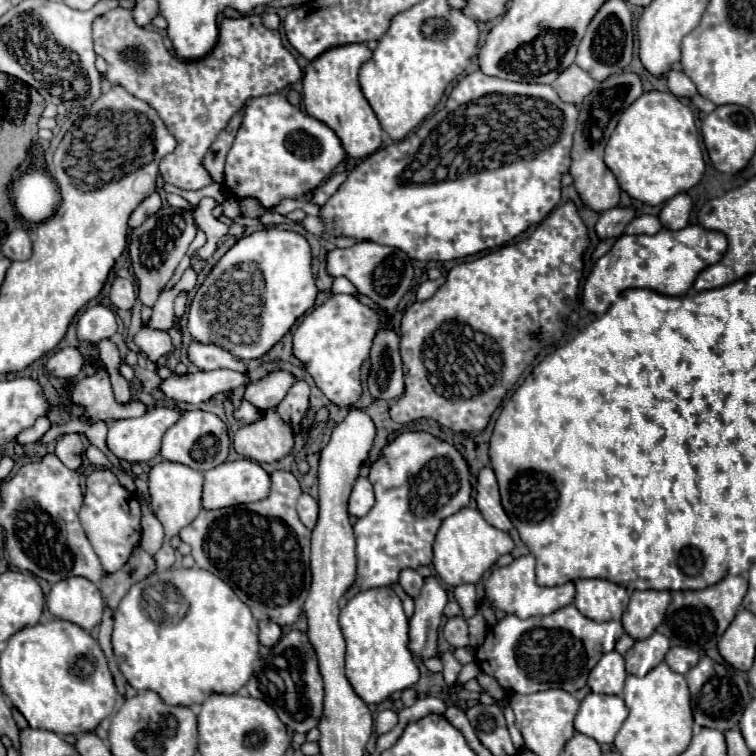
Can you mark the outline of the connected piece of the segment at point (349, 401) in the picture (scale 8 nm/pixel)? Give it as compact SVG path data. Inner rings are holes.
M332 294L322 306L308 312L294 332L294 356L312 376L324 396L340 406L352 408L362 394L360 370L370 356L372 340L382 326L380 312L350 294Z

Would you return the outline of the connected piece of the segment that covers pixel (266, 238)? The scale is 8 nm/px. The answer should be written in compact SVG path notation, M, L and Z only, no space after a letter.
M260 230L240 238L206 276L190 304L188 332L196 342L216 344L236 358L260 358L314 306L316 294L306 238L290 230Z

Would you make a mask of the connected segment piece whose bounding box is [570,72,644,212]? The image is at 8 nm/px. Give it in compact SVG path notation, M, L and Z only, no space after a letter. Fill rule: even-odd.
M620 72L608 76L604 82L600 82L582 102L580 106L580 118L578 118L578 130L574 134L574 146L572 146L572 166L570 174L574 176L574 186L578 194L582 196L584 204L590 206L596 212L604 212L618 206L620 200L620 186L612 170L604 164L604 146L614 132L620 114L624 108L628 108L634 100L638 100L644 94L642 80L634 72Z

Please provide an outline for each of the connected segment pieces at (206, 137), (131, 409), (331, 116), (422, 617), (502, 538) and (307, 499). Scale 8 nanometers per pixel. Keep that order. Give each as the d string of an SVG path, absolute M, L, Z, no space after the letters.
M114 8L112 12L106 12L104 16L94 20L94 50L108 62L106 78L112 84L124 84L124 88L132 96L150 104L166 124L168 132L176 138L174 152L166 154L160 160L160 174L164 182L182 190L200 190L212 184L200 160L204 158L204 152L208 152L208 146L216 140L216 136L226 128L230 118L242 108L248 98L280 92L302 78L302 70L290 50L284 48L280 32L264 28L260 16L244 16L238 20L224 18L220 22L220 42L216 42L212 52L200 60L186 62L170 54L158 32L136 26L130 10Z
M98 370L96 376L80 380L72 392L72 400L82 408L82 416L88 422L114 422L122 418L136 418L147 411L146 405L141 402L116 402L106 370Z
M340 44L314 58L304 68L302 78L302 98L306 112L328 124L336 132L336 136L340 136L350 158L364 158L376 152L382 144L382 126L358 84L358 70L370 56L372 50L366 44Z
M434 576L424 578L422 590L416 596L416 612L410 618L410 650L414 652L414 656L422 656L422 658L432 658L438 652L438 626L442 620L442 610L446 606L446 590L440 586L440 582Z
M462 508L456 514L448 516L436 534L434 568L448 586L460 586L460 582L476 584L482 574L490 570L502 554L512 552L512 548L514 542L506 532L492 528L476 508Z
M302 494L298 498L298 516L308 530L314 528L316 520L318 520L318 502L310 494Z

